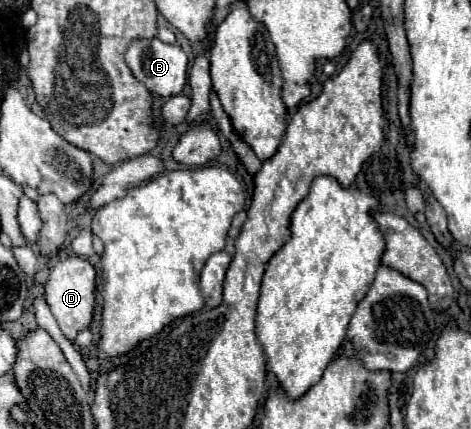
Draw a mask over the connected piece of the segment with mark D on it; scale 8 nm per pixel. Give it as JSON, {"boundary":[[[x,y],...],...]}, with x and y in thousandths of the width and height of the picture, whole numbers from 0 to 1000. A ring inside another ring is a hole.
{"boundary":[[[144,597],[127,606],[110,629],[106,648],[93,667],[98,676],[98,704],[115,732],[115,741],[127,755],[127,769],[144,793],[157,797],[161,779],[178,765],[191,760],[195,751],[195,727],[200,727],[200,699],[204,699],[204,629],[200,620],[166,597]]]}

